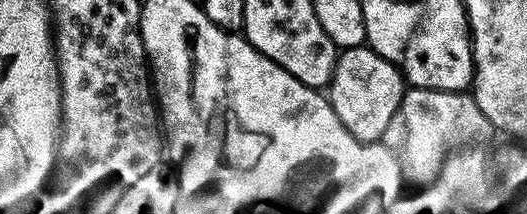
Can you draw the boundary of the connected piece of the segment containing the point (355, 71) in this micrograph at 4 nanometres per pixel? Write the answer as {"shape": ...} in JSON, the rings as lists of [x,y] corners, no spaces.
{"shape":[[[374,47],[344,48],[336,55],[329,99],[345,130],[349,130],[349,134],[353,134],[353,138],[362,144],[382,141],[393,114],[397,114],[397,106],[401,106],[404,91],[404,73]]]}

